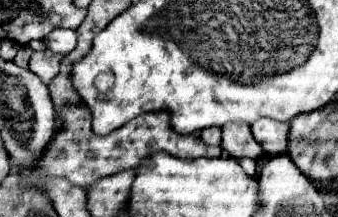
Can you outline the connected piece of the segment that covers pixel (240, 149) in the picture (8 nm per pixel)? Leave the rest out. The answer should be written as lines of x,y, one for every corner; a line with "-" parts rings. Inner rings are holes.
237,123
237,125
225,125
223,127
223,143
221,147
231,157
261,157
263,149
253,141
253,135
249,131
249,125

